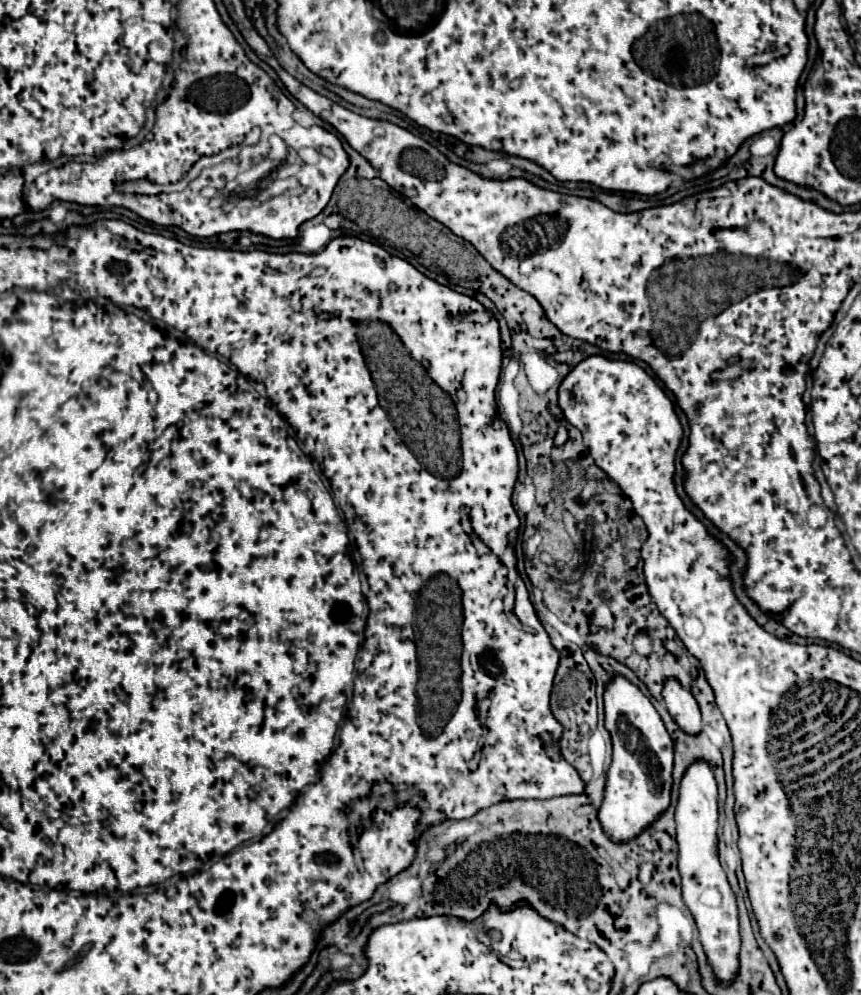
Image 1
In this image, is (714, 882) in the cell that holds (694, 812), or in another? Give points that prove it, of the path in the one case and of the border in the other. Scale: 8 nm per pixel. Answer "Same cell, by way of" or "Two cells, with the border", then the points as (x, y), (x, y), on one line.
Same cell, by way of (693, 850)

